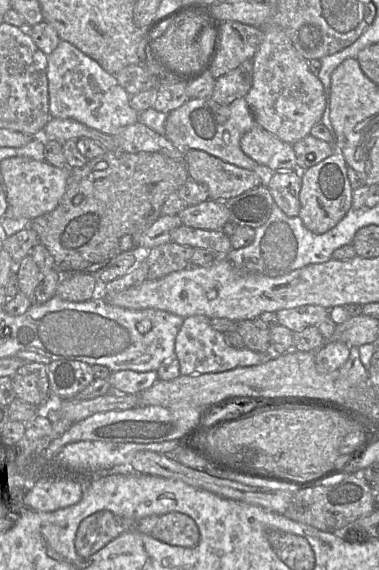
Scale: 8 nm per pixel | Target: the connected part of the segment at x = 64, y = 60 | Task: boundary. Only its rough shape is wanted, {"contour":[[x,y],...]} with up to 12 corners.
{"contour":[[61,40],[49,114],[108,135],[138,121],[115,75]]}

